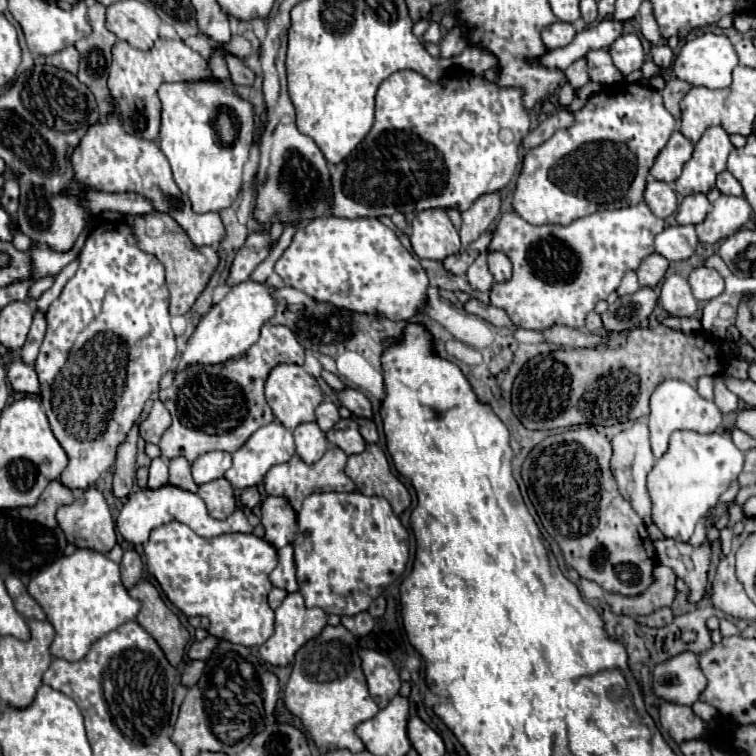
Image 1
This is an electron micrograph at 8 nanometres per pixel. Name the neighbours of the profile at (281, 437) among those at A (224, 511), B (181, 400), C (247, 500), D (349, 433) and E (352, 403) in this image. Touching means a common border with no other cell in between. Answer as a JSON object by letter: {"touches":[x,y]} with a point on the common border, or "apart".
{"A":{"touches":[230,483]},"B":{"touches":[251,435]},"C":{"touches":[247,488]},"D":"apart","E":"apart"}

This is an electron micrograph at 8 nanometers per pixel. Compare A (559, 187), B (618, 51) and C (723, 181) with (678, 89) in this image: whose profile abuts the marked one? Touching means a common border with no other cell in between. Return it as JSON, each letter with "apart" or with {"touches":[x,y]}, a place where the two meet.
{"A":{"touches":[667,109]},"B":"apart","C":"apart"}

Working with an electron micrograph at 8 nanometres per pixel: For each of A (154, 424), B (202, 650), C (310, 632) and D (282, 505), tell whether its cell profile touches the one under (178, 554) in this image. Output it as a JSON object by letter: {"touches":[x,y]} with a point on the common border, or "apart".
{"A":"apart","B":{"touches":[215,636]},"C":{"touches":[273,631]},"D":{"touches":[270,543]}}

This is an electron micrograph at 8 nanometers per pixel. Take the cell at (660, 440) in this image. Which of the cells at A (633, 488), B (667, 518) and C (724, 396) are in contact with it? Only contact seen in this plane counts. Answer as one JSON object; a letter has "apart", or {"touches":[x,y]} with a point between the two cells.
{"A":{"touches":[648,439]},"B":{"touches":[685,429]},"C":{"touches":[718,408]}}

